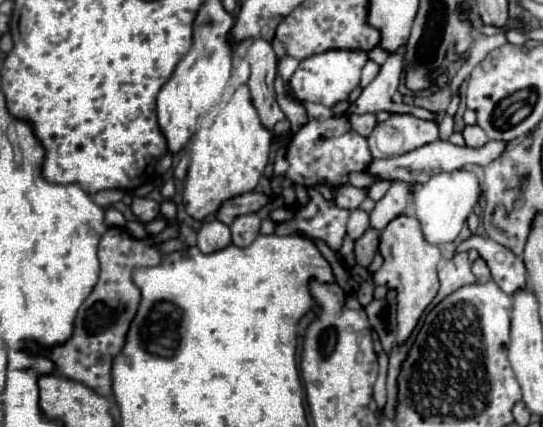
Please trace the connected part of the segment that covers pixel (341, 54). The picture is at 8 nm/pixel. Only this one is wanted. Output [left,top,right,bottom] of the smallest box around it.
[291,51,367,107]

